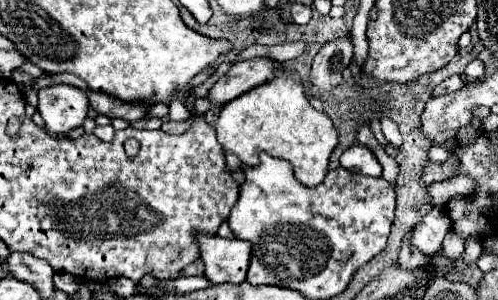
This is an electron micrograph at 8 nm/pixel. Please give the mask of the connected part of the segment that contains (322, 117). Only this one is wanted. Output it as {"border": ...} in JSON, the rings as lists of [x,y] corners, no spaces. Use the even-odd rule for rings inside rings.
{"border":[[[282,71],[274,81],[226,103],[216,121],[216,139],[248,167],[260,165],[260,151],[280,151],[280,159],[292,163],[294,177],[306,187],[316,187],[326,177],[330,153],[338,143],[330,117],[310,105],[298,73],[292,71]]]}

